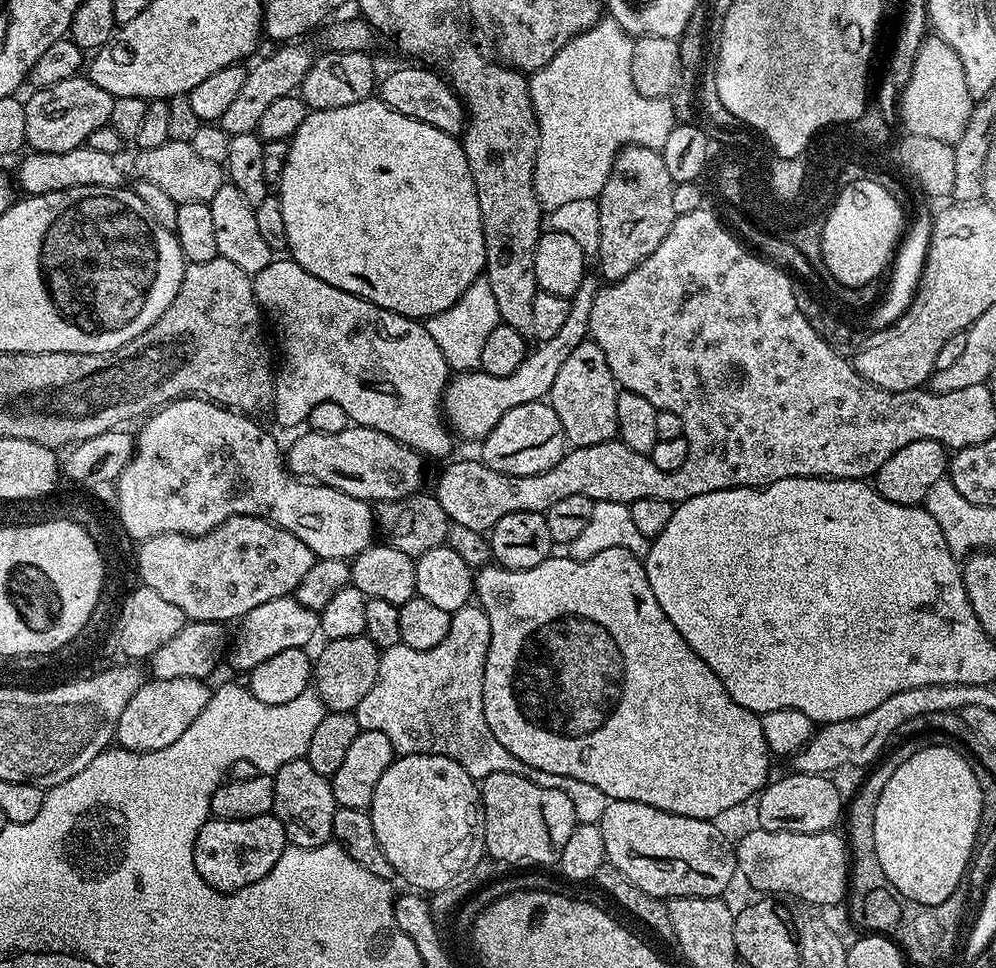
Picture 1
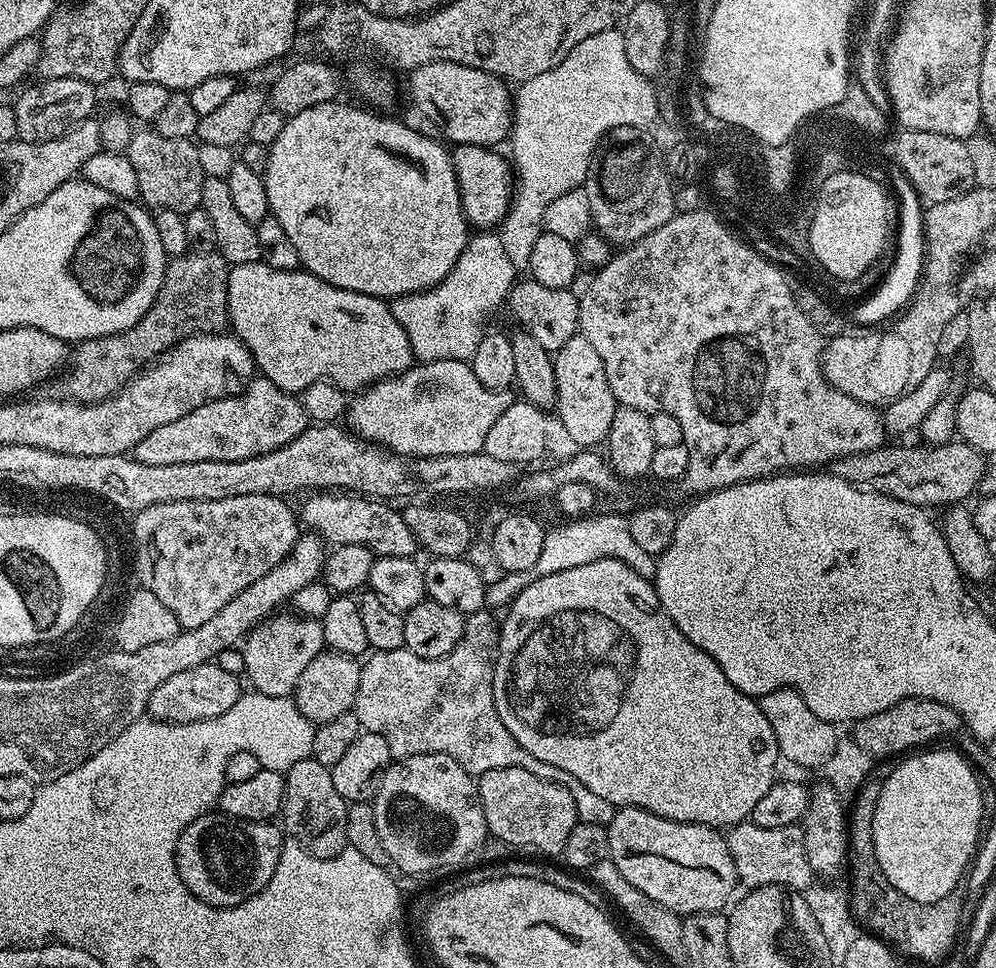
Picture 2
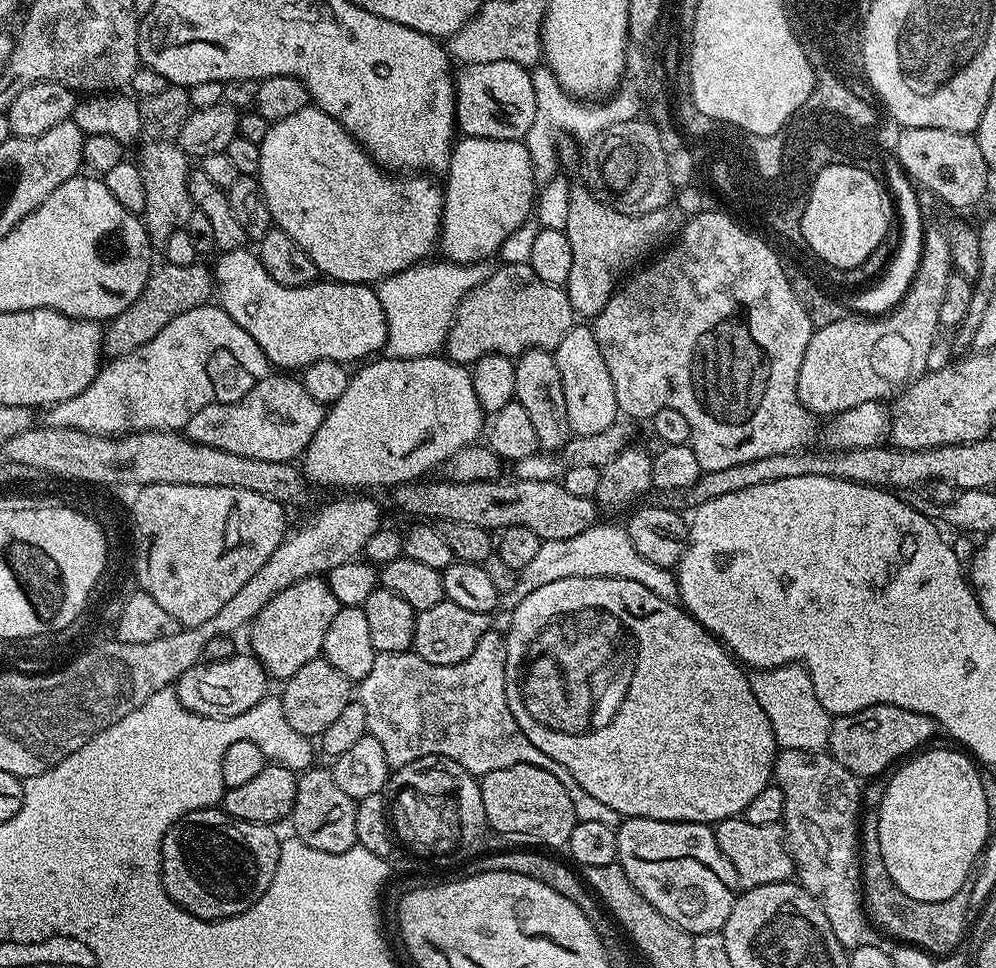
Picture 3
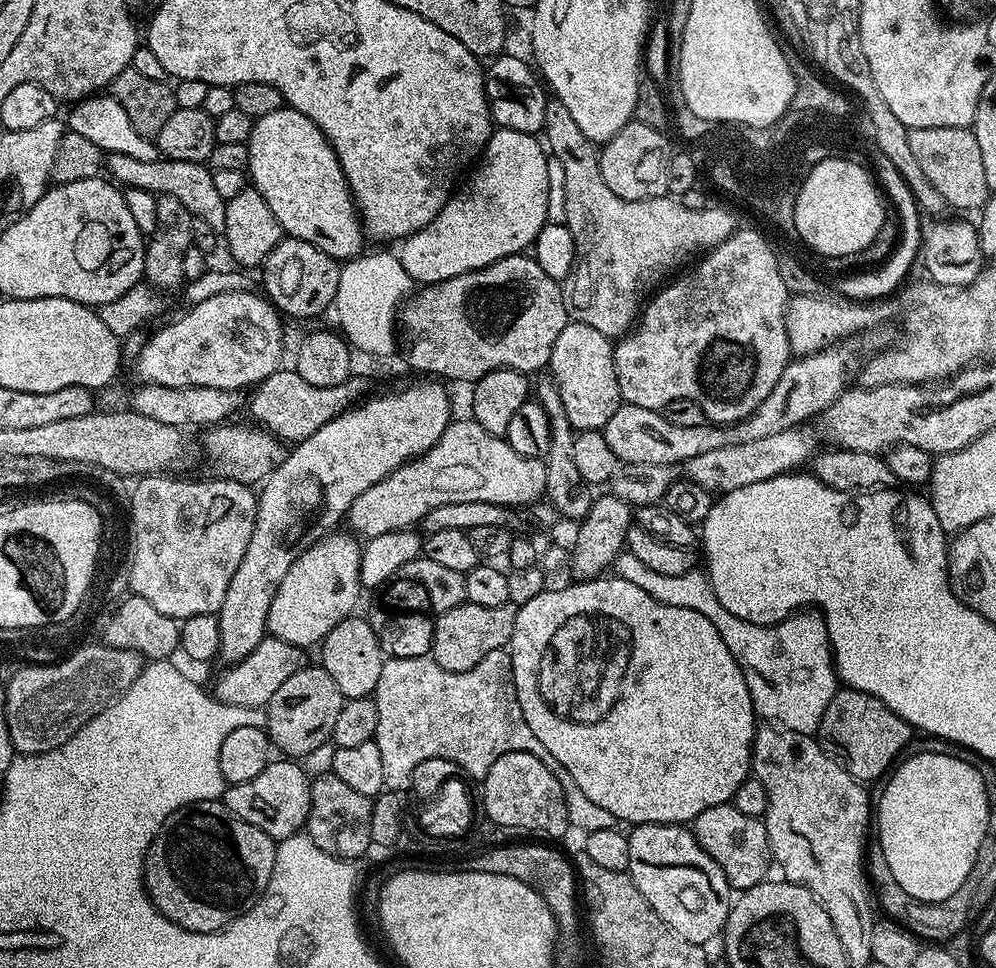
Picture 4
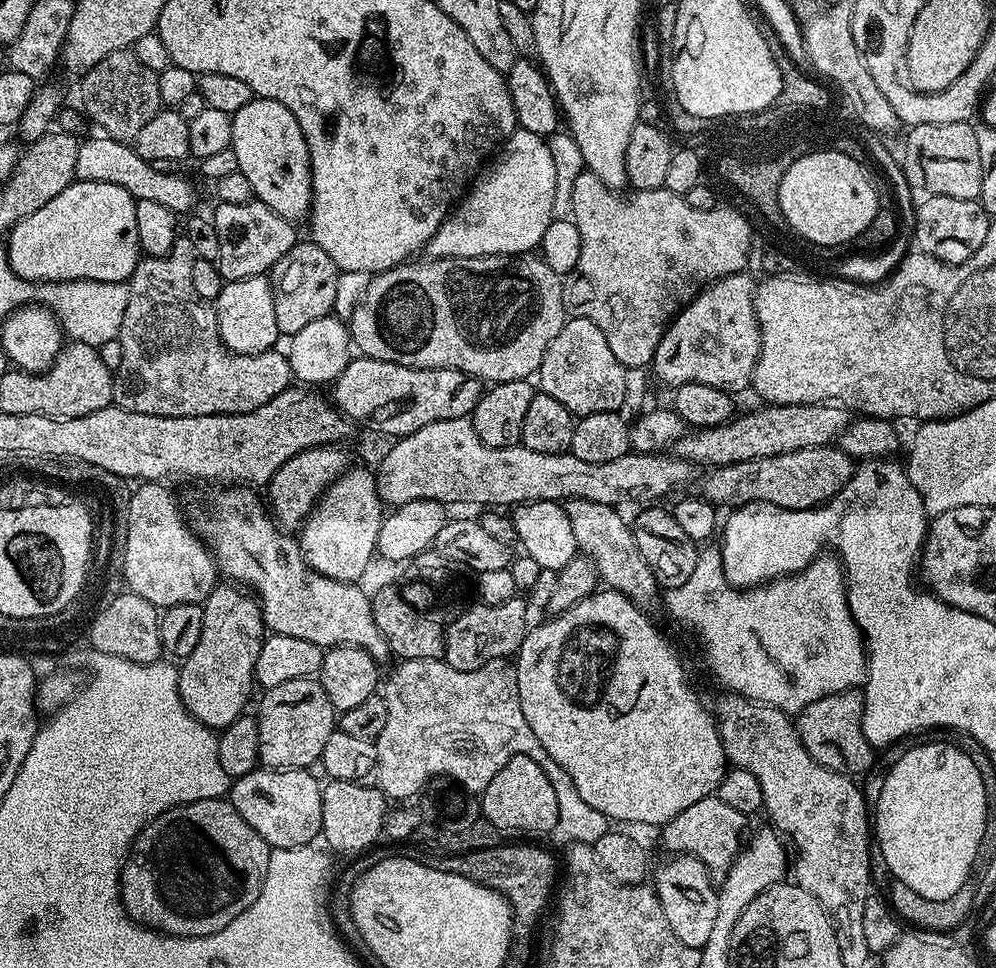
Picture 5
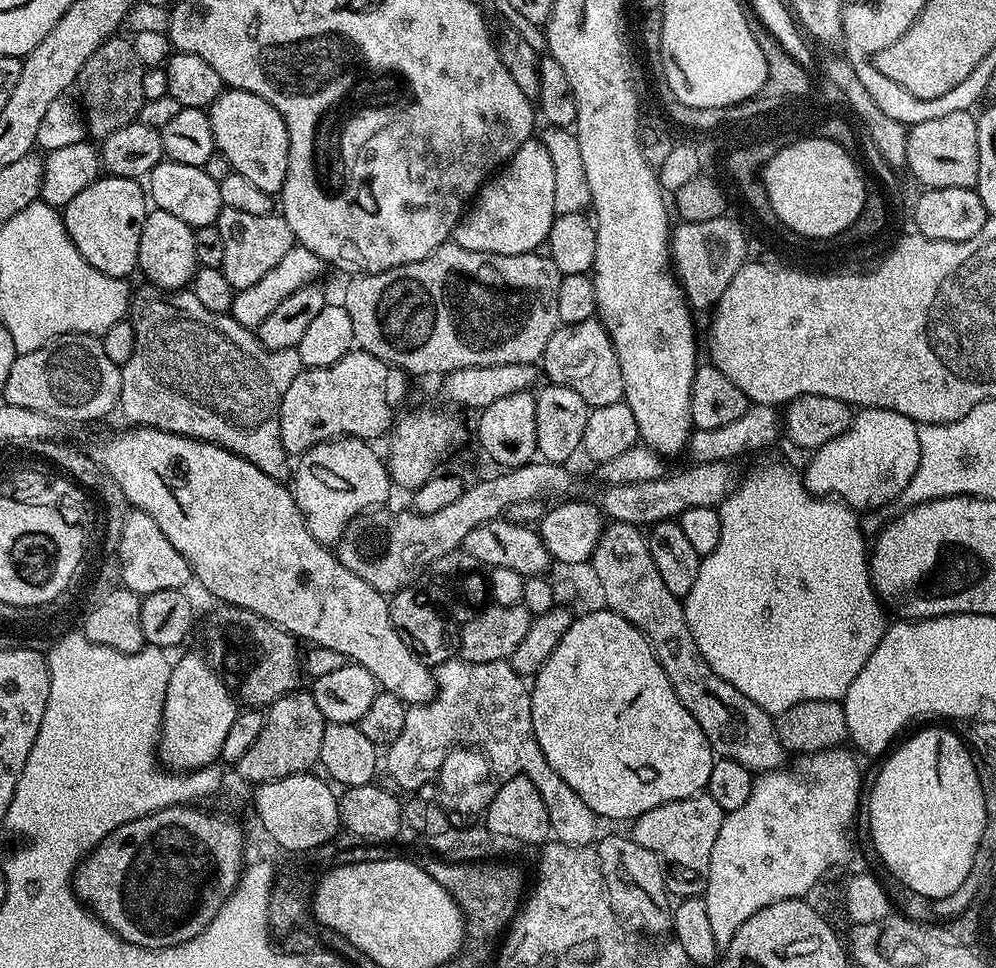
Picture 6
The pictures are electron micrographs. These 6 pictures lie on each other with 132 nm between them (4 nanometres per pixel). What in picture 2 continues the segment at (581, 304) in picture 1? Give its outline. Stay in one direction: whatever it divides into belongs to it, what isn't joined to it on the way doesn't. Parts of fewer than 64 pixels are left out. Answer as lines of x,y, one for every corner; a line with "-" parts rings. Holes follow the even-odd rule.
429,360
363,389
351,401
346,416
352,419
351,431
361,440
381,444
399,456
474,454
483,449
490,426
514,403
512,394
482,386
474,378
471,363

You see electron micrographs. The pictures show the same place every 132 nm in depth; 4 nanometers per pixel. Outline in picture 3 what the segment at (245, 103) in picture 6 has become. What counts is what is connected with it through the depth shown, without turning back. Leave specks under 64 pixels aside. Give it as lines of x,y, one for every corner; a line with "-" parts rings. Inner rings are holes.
309,106
298,110
298,114
290,114
290,118
282,118
276,124
269,127
266,138
262,138
260,143
260,153
262,162
260,163
259,181
266,198
266,206
272,215
272,222
275,227
282,229
310,258
316,263
317,273
324,272
329,281
342,284
367,284
375,285
384,280
387,276
398,274
402,270
411,268
413,264
418,264
429,259
428,254
437,247
440,239
440,223
444,217
444,188
436,185
435,179
424,174
416,174
409,178
407,175
388,174
382,171
379,164
356,143
356,139
348,133
330,114
326,114
321,108

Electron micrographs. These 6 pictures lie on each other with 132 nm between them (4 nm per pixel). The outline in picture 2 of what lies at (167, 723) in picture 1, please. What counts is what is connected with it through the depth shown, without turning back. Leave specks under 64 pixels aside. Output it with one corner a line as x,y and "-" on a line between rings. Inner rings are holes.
215,662
202,666
194,666
190,670
182,670
182,674
174,674
174,678
166,678
154,694
148,699
147,715
154,720
167,720
169,724
189,724
195,720
218,718
238,702
242,694
240,680
234,673
227,673

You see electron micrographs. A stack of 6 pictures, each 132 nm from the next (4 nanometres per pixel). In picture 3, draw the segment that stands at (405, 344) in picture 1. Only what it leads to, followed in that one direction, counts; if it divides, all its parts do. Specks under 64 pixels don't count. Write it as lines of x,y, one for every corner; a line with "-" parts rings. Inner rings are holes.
247,247
239,248
238,250
230,250
229,252
220,252
219,255
215,257
216,264
214,263
214,284
215,287
218,289
218,300
220,296
219,303
224,307
226,310
226,314
230,314
230,318
234,318
234,322
238,322
238,326
242,326
242,330
246,330
250,334
250,338
254,338
254,342
258,342
258,346
262,346
262,350
266,354
266,358
268,359
269,365
275,366
276,364
278,367
277,369
280,370
292,370
288,368
297,368
297,370
303,370
308,367
309,364
313,364
314,362
318,362
319,360
338,360
341,362
349,362
348,360
356,360
355,362
363,361
365,358
371,357
373,354
371,352
376,352
385,347
388,343
388,323
386,322
386,314
382,310
382,302
376,296
375,287
369,286
367,284
342,284
339,282
317,282
314,284
307,284
305,288
287,288
286,286
282,286
278,282
274,282
274,278
270,278
270,274
266,274
266,270
262,266
262,262
260,261
259,255
255,251
248,252
249,249

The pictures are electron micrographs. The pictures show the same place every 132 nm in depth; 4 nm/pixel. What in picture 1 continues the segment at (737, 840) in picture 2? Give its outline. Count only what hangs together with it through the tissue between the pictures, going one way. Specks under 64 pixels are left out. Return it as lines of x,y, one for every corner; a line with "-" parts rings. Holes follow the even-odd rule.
759,826
753,827
753,829
754,829
753,832
746,833
745,836
741,838
740,841
738,841
738,842
735,841
735,844
734,844
734,851
736,854
736,866
737,866
739,875
742,877
742,880
743,880
743,876
744,876
745,882
748,883
750,887
757,888
757,890
760,891
760,894
768,894
768,893
764,893
764,892
781,892
781,894
784,896
797,896
798,899
805,900
805,902
808,904
824,904
823,906
839,905
841,903
841,901
843,901
845,899
845,896
846,896
846,893
848,890
848,878
850,875
850,857
848,854
848,845
846,843
845,837
843,835
841,835
841,833
839,831
829,830
827,832
815,832
814,834
790,834
786,830
766,830
765,828
759,827

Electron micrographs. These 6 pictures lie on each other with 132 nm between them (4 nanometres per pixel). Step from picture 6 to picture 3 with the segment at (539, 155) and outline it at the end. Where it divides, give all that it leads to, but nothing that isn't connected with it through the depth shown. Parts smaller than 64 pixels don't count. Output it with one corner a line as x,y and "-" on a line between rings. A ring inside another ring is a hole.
477,136
457,139
452,149
452,161
448,163
448,184
444,188
444,217
440,223
438,241
439,251
444,251
443,259
453,264
479,264
487,261
487,256
495,257
506,238
529,223
534,212
534,201
538,196
536,176
538,177
538,172
528,152
527,143

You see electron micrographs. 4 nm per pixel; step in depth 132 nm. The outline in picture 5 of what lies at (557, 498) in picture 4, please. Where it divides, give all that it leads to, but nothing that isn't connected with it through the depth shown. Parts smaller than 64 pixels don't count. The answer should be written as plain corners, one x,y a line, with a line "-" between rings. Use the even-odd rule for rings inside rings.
569,498
563,501
566,518
574,526
576,547
594,562
597,577
604,580
613,592
621,592
628,596
638,607
652,610
662,600
662,589
654,578
654,570
646,566
646,558
642,558
642,550
638,550
636,534
631,523
628,524
619,516
617,509
611,504
590,502

